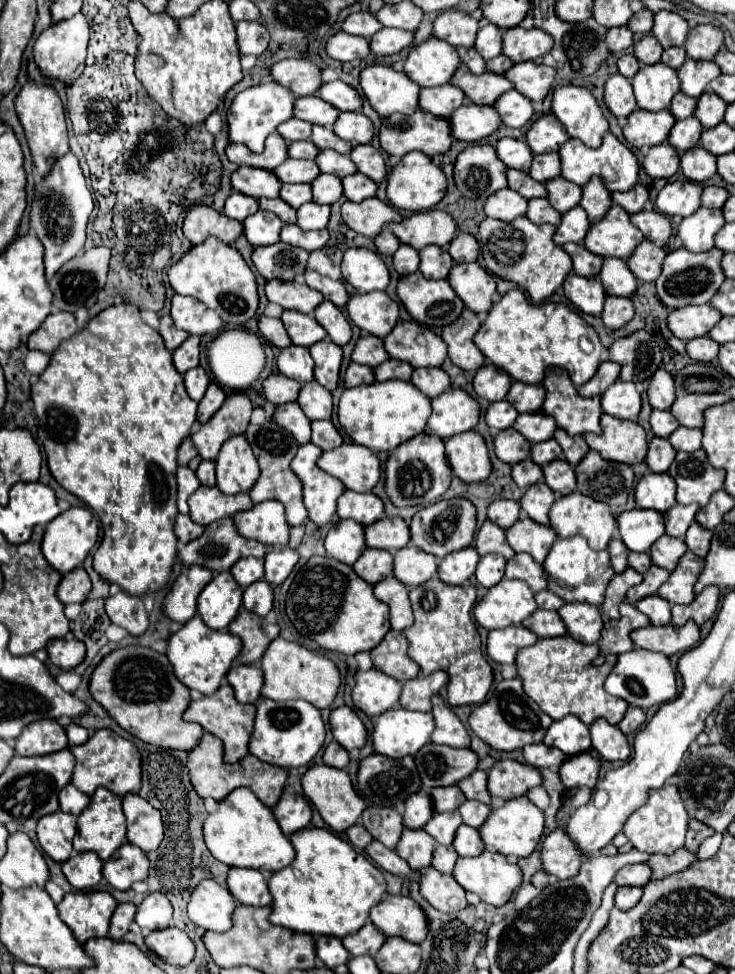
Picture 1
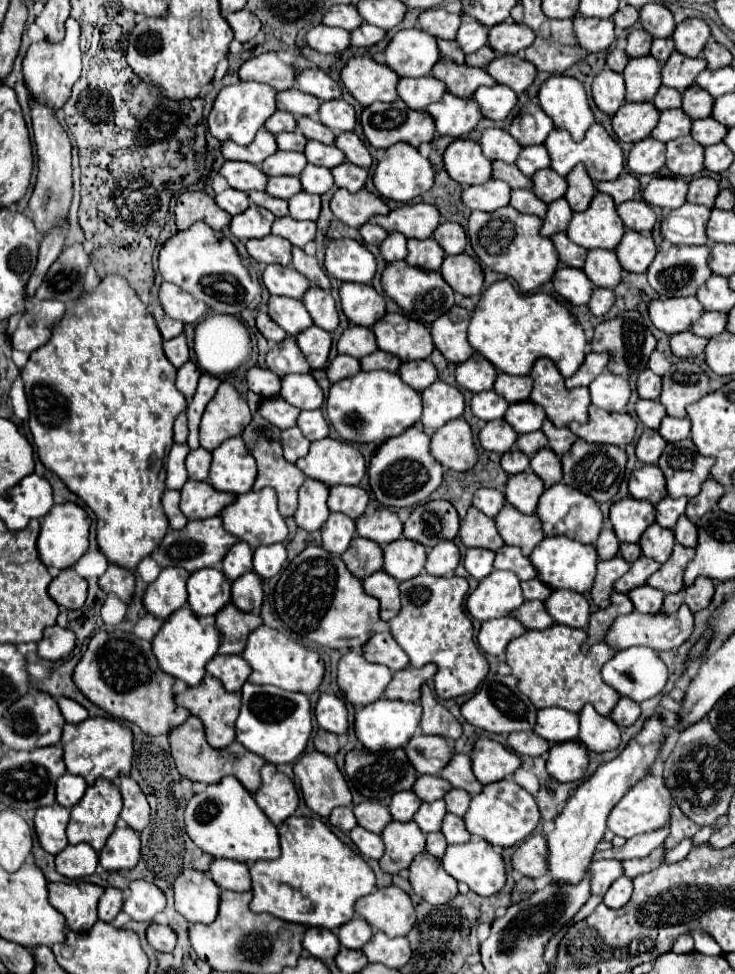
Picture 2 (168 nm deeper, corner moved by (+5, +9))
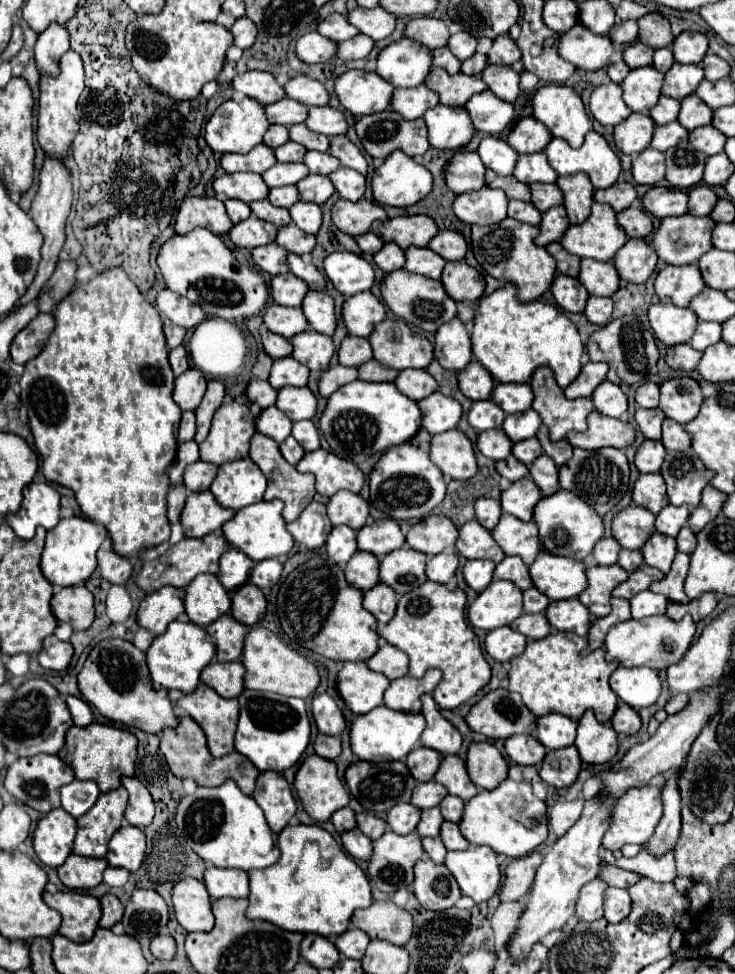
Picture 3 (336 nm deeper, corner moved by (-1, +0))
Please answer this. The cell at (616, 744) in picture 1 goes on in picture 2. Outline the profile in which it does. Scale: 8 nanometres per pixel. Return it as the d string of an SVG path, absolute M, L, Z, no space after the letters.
M586 704L580 712L580 732L578 740L590 752L608 752L620 746L620 728L608 718L600 716L592 704Z

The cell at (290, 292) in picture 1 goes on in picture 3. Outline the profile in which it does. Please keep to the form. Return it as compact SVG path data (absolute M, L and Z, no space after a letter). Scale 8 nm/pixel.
M284 273L284 275L276 275L270 281L270 289L272 289L272 297L278 305L288 305L288 307L300 307L306 293L308 293L308 285L294 277L292 273Z

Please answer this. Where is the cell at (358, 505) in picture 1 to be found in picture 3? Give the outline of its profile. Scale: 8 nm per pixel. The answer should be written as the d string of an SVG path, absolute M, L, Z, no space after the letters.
M338 491L326 507L332 525L348 525L356 531L362 529L362 525L366 525L370 513L368 501L364 501L358 493L350 491Z

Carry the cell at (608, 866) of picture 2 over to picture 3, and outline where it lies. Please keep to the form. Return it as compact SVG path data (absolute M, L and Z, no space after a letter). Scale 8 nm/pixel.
M596 877L594 881L588 881L582 891L576 905L576 917L580 921L596 921L604 917L604 891L608 889L606 881Z

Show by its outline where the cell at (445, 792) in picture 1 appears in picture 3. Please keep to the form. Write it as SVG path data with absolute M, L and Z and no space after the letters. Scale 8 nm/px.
M438 781L418 783L412 793L410 803L414 803L418 809L428 809L428 807L436 807L446 795L448 795L448 791Z

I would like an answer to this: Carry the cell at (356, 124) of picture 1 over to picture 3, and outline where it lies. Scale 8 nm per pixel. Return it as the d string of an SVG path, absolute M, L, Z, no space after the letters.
M326 105L326 107L310 107L308 113L310 113L310 117L308 117L306 125L312 131L322 133L326 137L348 133L348 123L346 123L346 117L340 109Z

